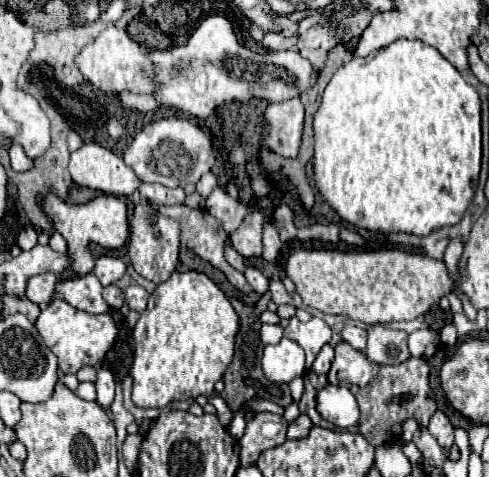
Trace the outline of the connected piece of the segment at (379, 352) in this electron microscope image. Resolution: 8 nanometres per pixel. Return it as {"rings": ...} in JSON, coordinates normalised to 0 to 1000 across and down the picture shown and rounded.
{"rings":[[[779,679],[751,688],[751,730],[746,746],[751,755],[767,763],[824,763],[840,751],[832,730],[832,696],[824,692],[800,692]]]}

